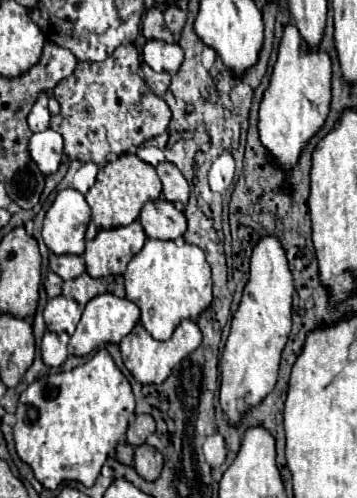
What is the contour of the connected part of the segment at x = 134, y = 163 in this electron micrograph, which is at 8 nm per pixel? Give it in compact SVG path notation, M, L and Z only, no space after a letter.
M121 155L115 161L105 163L99 173L95 185L87 191L85 199L91 207L91 223L87 227L85 239L93 239L103 229L115 229L131 225L139 219L139 213L145 203L157 201L161 195L161 183L155 173L155 167L141 161L137 155Z

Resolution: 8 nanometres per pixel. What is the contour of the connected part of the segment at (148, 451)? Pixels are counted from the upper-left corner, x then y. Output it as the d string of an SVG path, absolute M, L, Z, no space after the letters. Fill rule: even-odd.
M143 443L143 445L139 445L139 447L135 449L133 467L135 467L135 471L137 471L145 481L155 481L155 479L159 479L159 475L161 475L163 457L161 457L161 453L159 453L155 447Z

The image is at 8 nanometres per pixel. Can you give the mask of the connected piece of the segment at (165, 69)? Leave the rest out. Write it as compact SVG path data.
M153 39L143 47L143 61L157 73L175 75L183 63L183 49L177 43L169 45Z

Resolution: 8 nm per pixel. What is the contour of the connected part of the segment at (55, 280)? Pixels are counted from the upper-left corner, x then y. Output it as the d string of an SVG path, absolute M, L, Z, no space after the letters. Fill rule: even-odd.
M49 273L47 279L45 279L45 291L49 297L57 297L61 293L61 285L63 285L63 279L55 273Z

